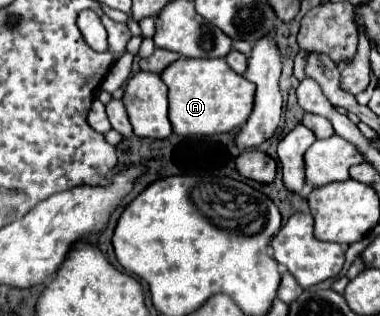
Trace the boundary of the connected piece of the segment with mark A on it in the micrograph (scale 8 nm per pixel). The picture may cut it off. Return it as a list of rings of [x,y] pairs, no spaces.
[[[179,57],[161,73],[161,77],[169,87],[169,117],[177,135],[229,133],[245,123],[251,113],[255,85],[235,73],[225,59]]]

